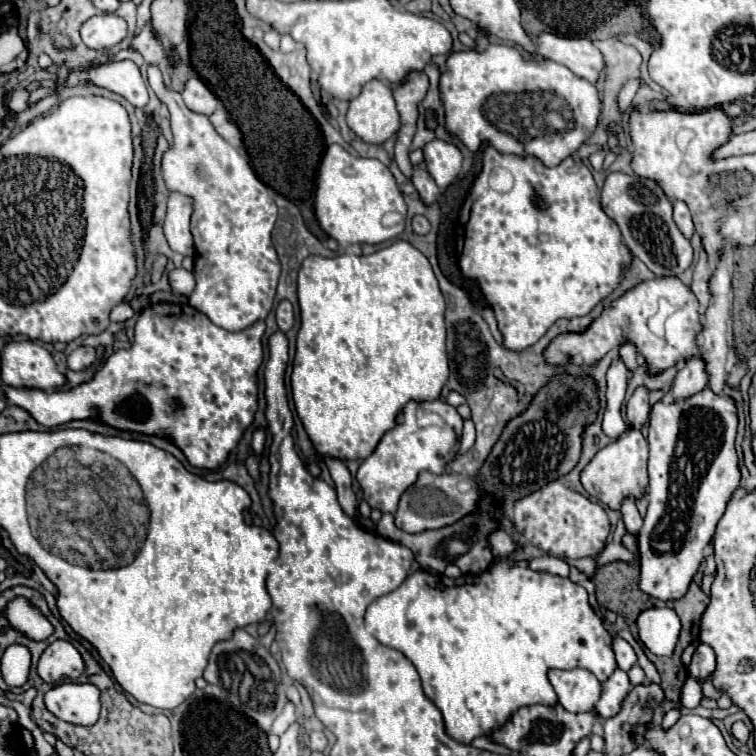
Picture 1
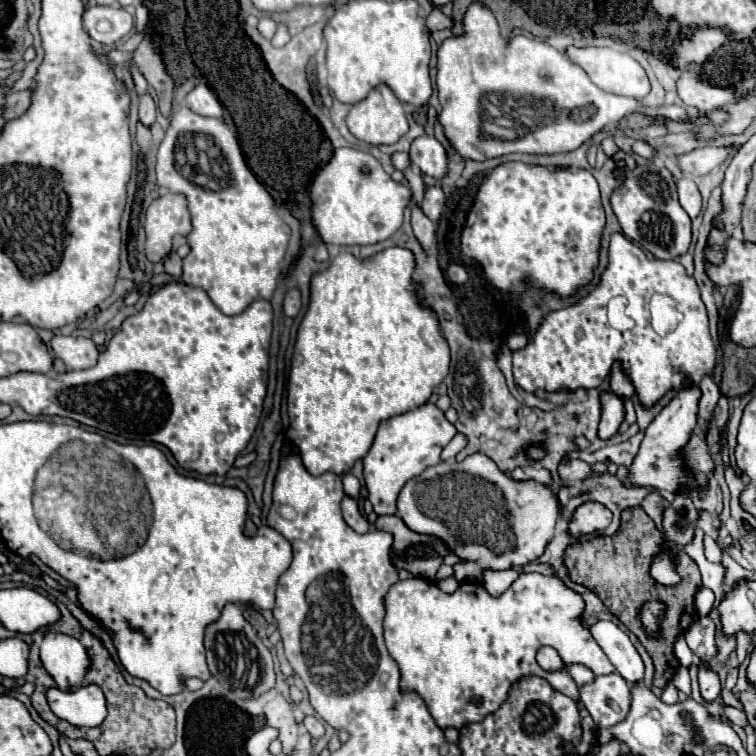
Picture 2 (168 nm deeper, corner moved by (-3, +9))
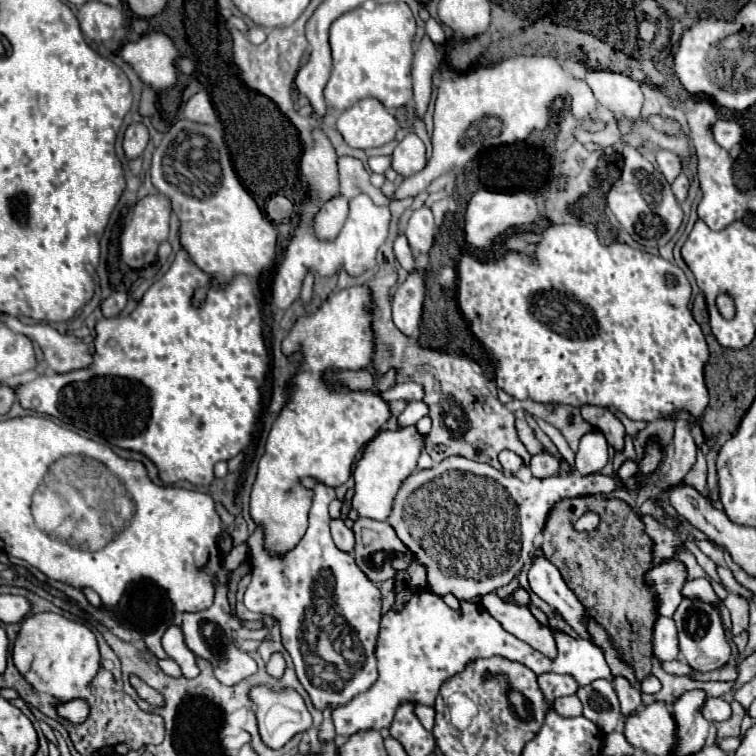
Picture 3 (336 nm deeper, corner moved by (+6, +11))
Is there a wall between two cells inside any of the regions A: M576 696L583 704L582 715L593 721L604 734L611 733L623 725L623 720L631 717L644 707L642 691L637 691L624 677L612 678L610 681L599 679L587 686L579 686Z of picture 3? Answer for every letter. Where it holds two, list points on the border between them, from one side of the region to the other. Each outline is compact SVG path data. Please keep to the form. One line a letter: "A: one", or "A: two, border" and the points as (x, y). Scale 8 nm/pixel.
A: two, border (612, 680), (612, 687), (616, 692), (620, 712), (624, 718)

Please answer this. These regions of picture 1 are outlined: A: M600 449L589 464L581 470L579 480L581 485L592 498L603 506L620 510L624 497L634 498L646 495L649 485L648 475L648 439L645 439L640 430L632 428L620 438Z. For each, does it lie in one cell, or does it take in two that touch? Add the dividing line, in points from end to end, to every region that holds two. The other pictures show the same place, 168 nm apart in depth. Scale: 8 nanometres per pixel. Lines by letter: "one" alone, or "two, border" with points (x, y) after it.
A: one

